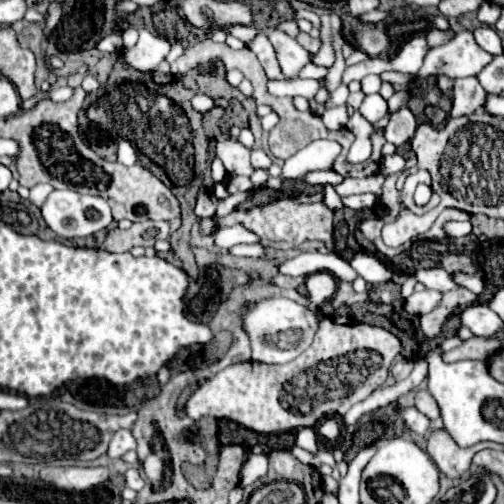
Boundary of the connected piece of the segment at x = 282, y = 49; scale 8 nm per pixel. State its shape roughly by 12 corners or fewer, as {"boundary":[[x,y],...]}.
{"boundary":[[266,30],[286,78],[310,62],[308,52],[286,32]]}

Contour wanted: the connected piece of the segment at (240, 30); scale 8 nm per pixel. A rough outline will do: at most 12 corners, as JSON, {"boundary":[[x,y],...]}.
{"boundary":[[232,26],[228,32],[250,44],[260,34],[250,26]]}

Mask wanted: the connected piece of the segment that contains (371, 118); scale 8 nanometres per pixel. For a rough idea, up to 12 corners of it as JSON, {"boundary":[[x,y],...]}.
{"boundary":[[379,93],[365,96],[359,112],[372,124],[388,114]]}

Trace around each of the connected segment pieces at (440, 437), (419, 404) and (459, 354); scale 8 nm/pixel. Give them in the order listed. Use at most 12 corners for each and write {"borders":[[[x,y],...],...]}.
{"borders":[[[432,432],[428,454],[446,478],[462,480],[474,454],[498,444],[462,450],[446,434]],[[428,390],[416,392],[416,408],[430,420],[440,418],[438,404]],[[472,336],[462,346],[446,352],[446,362],[486,360],[500,350],[494,338]]]}

